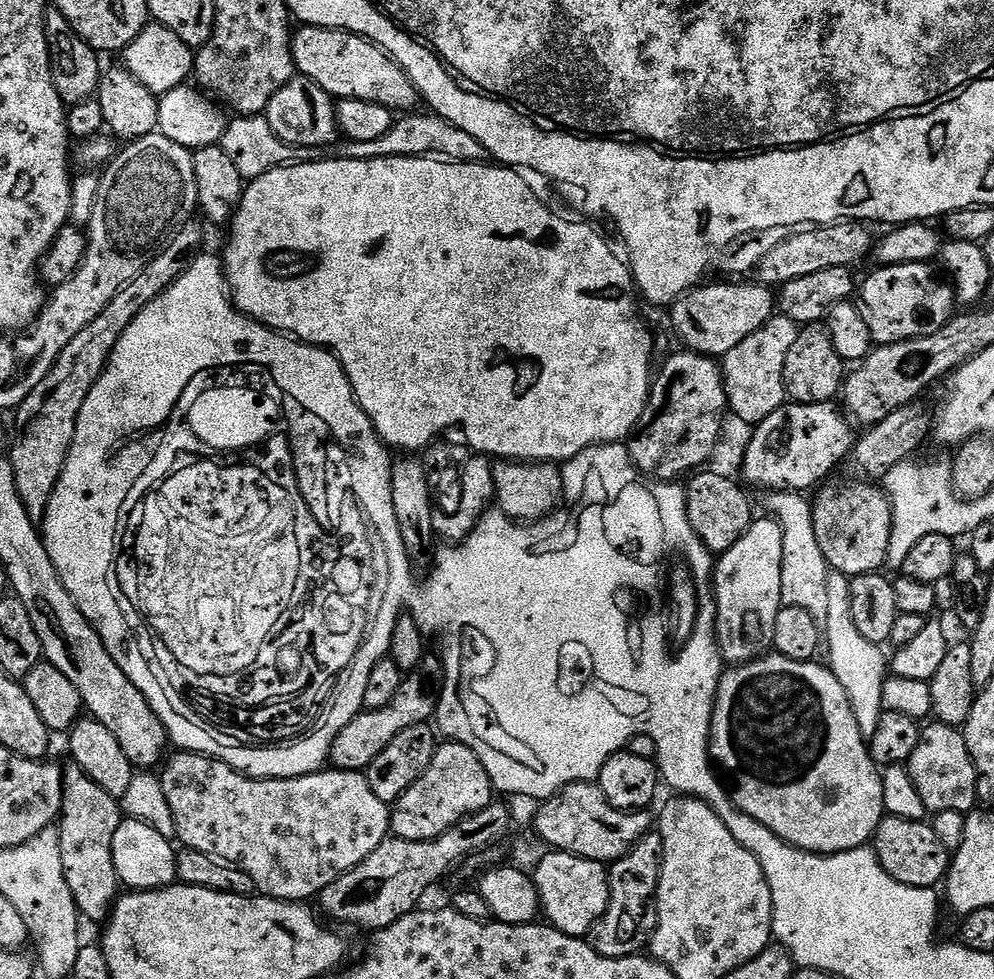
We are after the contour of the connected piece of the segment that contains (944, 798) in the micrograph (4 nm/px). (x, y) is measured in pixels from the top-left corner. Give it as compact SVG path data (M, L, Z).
M939 722L929 723L921 731L918 747L914 754L910 754L906 767L914 782L914 790L918 790L929 813L954 810L967 814L977 807L976 767L961 729Z

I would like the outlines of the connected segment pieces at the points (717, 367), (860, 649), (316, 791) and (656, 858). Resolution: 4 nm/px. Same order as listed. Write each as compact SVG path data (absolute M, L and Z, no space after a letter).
M680 350L661 368L659 365L642 418L626 441L632 465L641 476L657 482L676 482L679 476L687 477L703 469L716 452L724 412L726 416L728 411L721 365L711 356Z
M829 571L827 619L822 632L826 637L827 667L831 668L838 682L842 682L842 690L846 690L846 698L850 698L854 718L858 718L858 730L862 730L862 734L867 738L874 734L874 729L878 726L878 718L884 711L882 686L890 668L890 660L887 655L884 657L885 649L881 645L862 638L862 633L855 628L854 617L850 614L848 582L849 577L842 575L841 572Z
M183 750L175 753L177 756L169 755L163 765L164 773L160 776L159 795L166 798L168 815L176 827L176 840L185 848L193 848L202 854L212 856L216 860L222 860L225 864L242 870L254 882L256 892L261 896L269 896L271 900L291 900L293 902L308 902L319 897L330 882L337 880L342 874L354 870L362 858L370 858L374 850L383 840L390 835L390 808L378 798L374 798L374 792L370 790L367 775L364 772L341 772L339 770L321 770L312 772L309 776L295 776L285 780L256 780L253 776L246 776L237 772L235 768L226 762L215 760L213 756L199 756L197 752L185 752Z
M659 831L647 832L622 858L608 868L610 902L606 914L594 922L587 934L588 945L606 958L626 958L643 953L656 929L656 891L662 874L664 843Z

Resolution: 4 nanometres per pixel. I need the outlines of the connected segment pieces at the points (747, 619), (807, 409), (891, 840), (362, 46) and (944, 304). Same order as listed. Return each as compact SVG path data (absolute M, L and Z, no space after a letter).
M773 518L753 519L752 525L715 561L716 643L729 665L748 664L773 651L774 621L782 598L782 530Z
M785 402L770 418L751 429L752 437L748 440L748 449L744 452L744 476L756 488L766 488L771 492L807 493L807 488L815 489L823 485L824 480L843 460L851 457L858 439L851 419L835 403L798 404Z
M885 815L878 826L870 847L876 853L878 862L890 878L900 884L915 888L936 888L947 877L950 863L950 849L942 846L938 834L934 834L931 823L924 820L907 820L897 816Z
M300 26L295 29L292 38L292 57L296 63L297 73L303 79L313 80L326 94L342 100L361 100L362 102L374 102L378 106L386 106L394 114L408 114L418 104L418 93L416 87L402 70L397 60L392 59L383 48L367 40L365 36L359 36L353 32L344 32L340 28L313 28L311 26Z
M902 263L901 266L879 267L863 284L858 294L860 313L870 326L875 345L896 344L899 341L926 337L937 333L956 314L948 306L958 306L956 300L948 300L944 284L936 284L935 271L929 263Z

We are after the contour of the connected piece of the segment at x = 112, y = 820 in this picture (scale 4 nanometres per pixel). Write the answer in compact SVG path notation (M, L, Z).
M71 762L65 763L62 771L64 793L58 821L60 841L62 842L62 874L66 874L66 886L70 886L70 894L74 898L81 917L85 921L100 920L99 922L104 922L112 915L112 905L116 903L118 893L122 888L120 879L117 878L114 870L114 854L112 853L114 833L118 830L122 819L122 804L117 797L106 794L106 790L102 790L102 786L98 786L98 782L94 782L78 765Z

